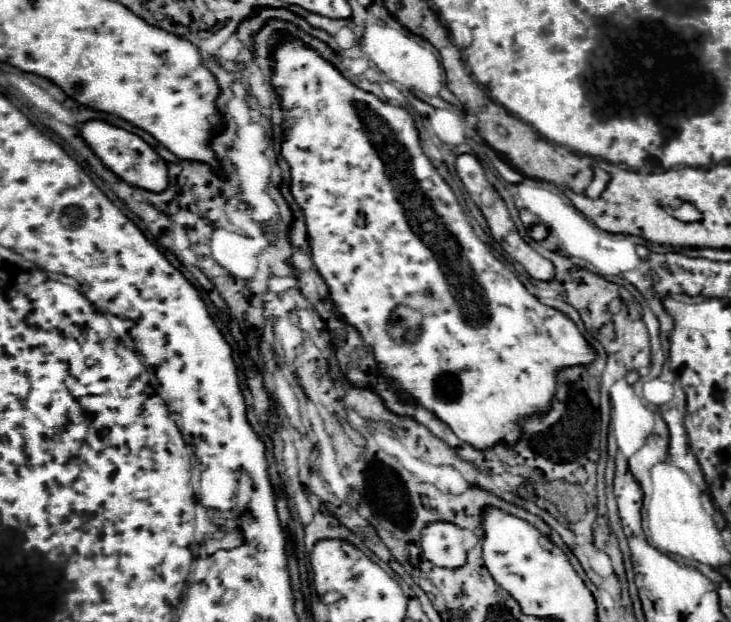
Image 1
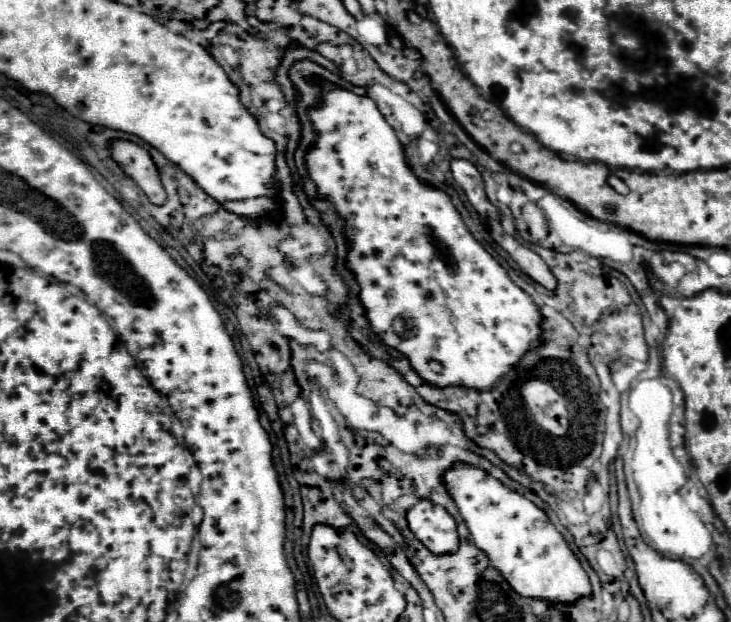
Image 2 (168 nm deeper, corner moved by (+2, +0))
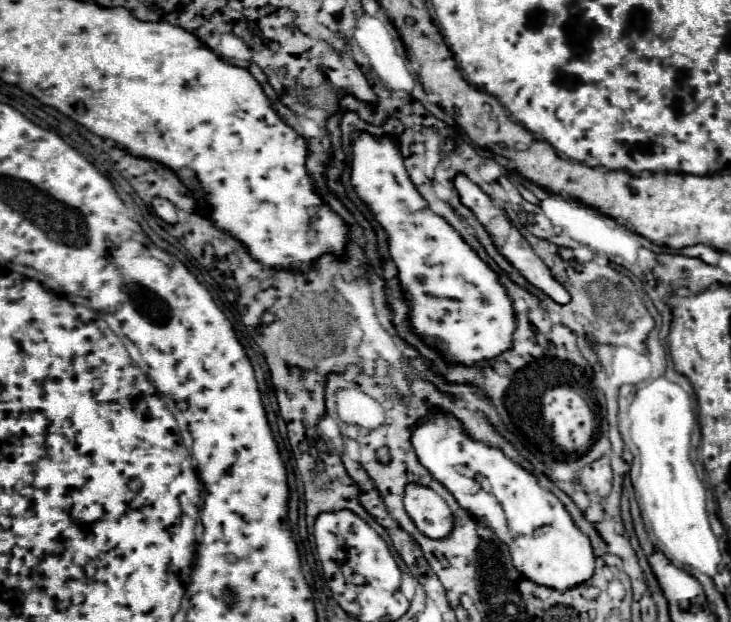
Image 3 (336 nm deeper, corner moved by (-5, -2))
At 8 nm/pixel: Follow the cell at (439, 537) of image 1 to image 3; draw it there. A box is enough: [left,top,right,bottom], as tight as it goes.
[404,484,452,538]

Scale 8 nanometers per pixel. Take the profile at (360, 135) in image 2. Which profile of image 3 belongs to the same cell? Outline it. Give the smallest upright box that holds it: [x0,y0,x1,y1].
[352,134,516,364]

